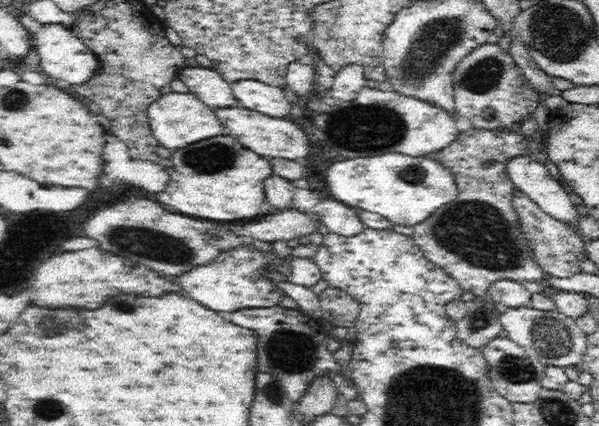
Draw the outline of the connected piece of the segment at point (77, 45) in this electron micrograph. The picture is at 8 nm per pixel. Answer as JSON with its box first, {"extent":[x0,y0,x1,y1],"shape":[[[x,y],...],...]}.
{"extent":[35,24,99,84],"shape":[[[43,24],[35,35],[39,69],[47,72],[57,80],[65,80],[69,84],[83,84],[93,78],[99,70],[99,61],[93,51],[70,28],[61,24]]]}

